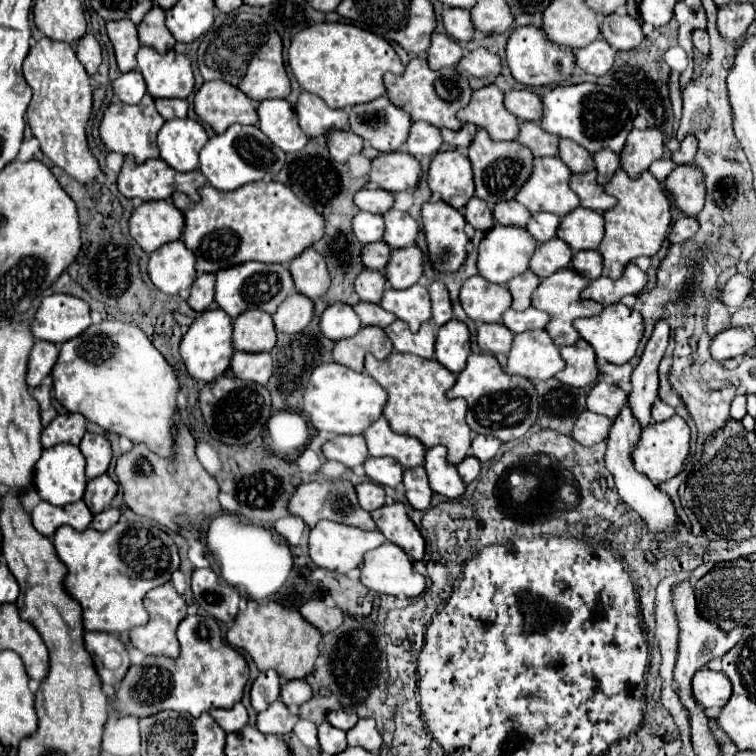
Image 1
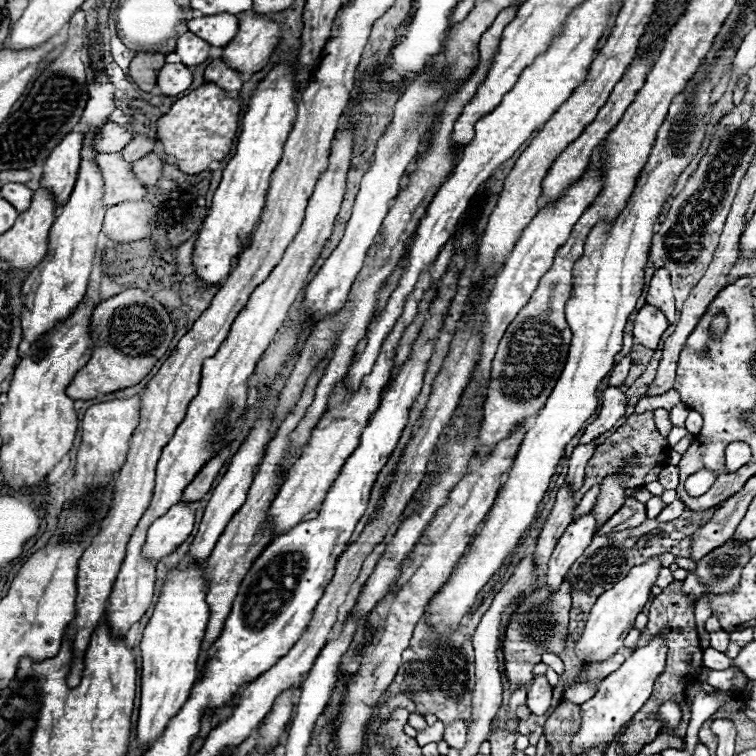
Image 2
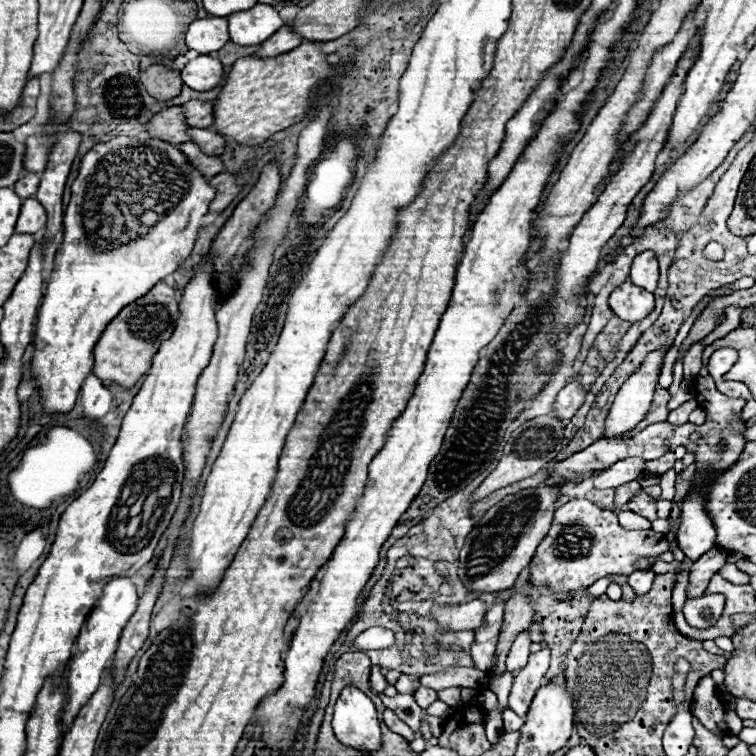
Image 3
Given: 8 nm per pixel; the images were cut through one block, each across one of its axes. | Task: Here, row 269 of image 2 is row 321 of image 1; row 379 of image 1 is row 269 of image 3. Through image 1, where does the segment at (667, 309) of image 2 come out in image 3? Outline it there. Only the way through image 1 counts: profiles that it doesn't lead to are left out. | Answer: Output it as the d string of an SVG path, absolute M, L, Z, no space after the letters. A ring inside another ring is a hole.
M644 250L634 258L632 272L630 272L632 284L654 292L658 286L658 260L652 250Z

